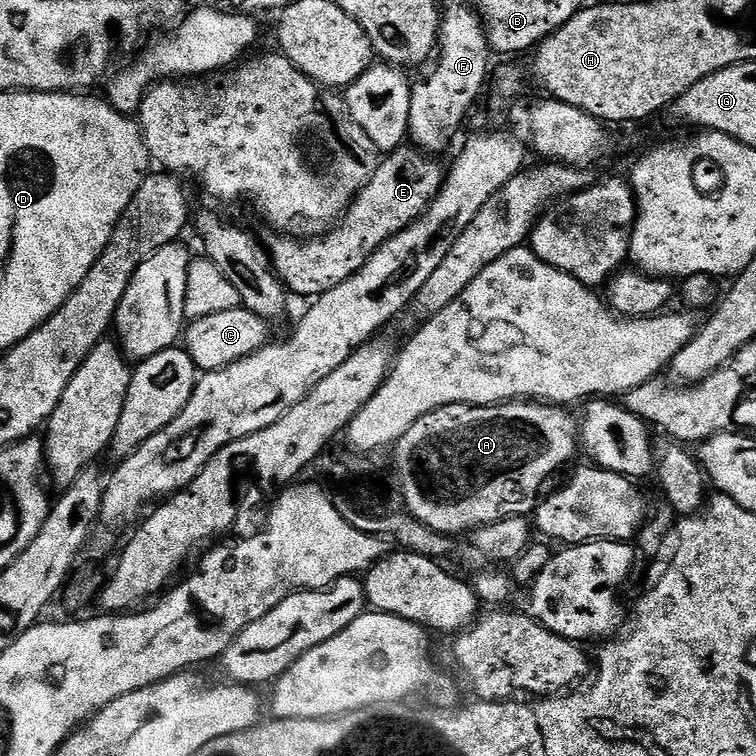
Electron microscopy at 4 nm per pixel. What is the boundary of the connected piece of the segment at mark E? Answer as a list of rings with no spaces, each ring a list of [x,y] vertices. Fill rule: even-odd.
[[[401,146],[394,152],[387,153],[381,159],[378,170],[368,177],[368,183],[356,193],[343,216],[327,229],[325,236],[316,236],[313,240],[295,240],[292,234],[276,234],[270,248],[270,263],[276,277],[289,293],[296,296],[315,298],[334,290],[346,278],[350,278],[378,251],[394,234],[408,228],[425,212],[435,200],[440,188],[444,185],[445,165],[440,165],[435,155],[421,152],[415,146]]]

